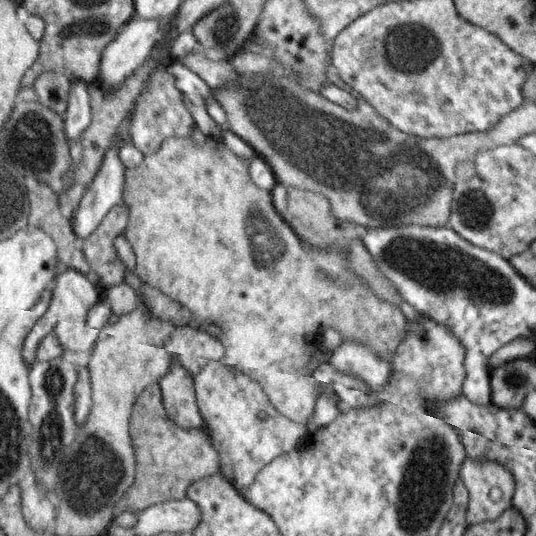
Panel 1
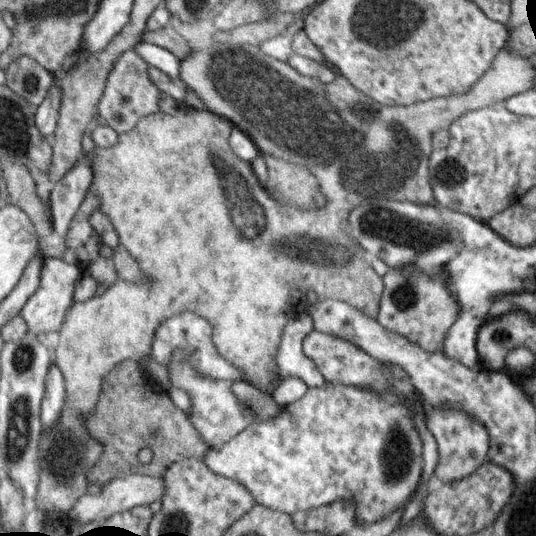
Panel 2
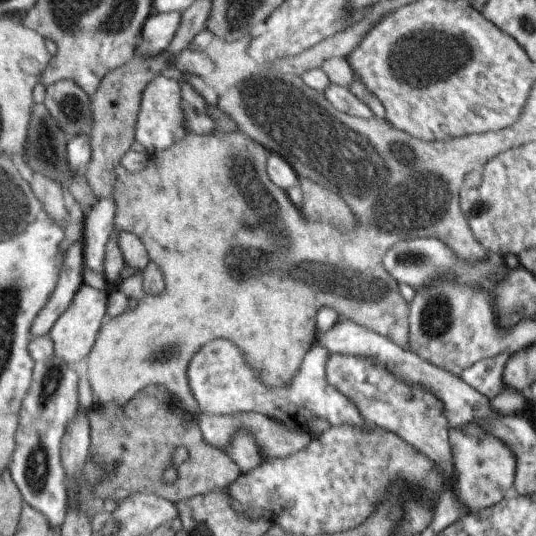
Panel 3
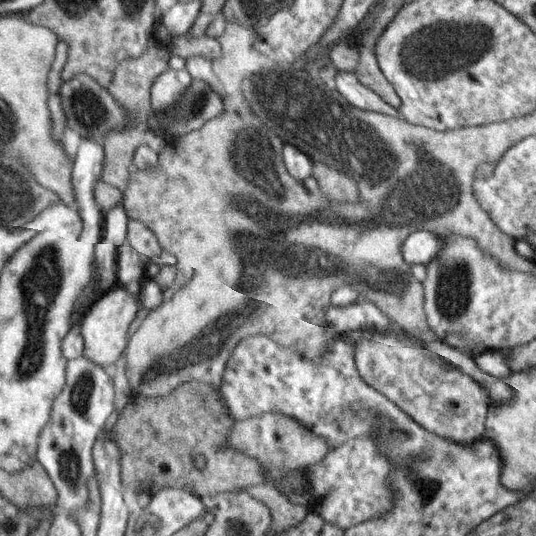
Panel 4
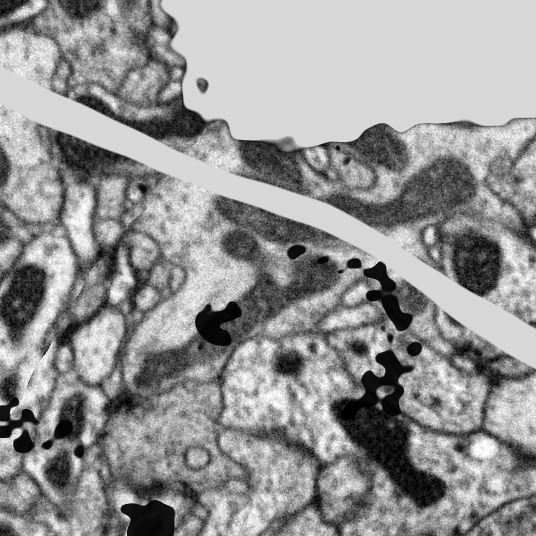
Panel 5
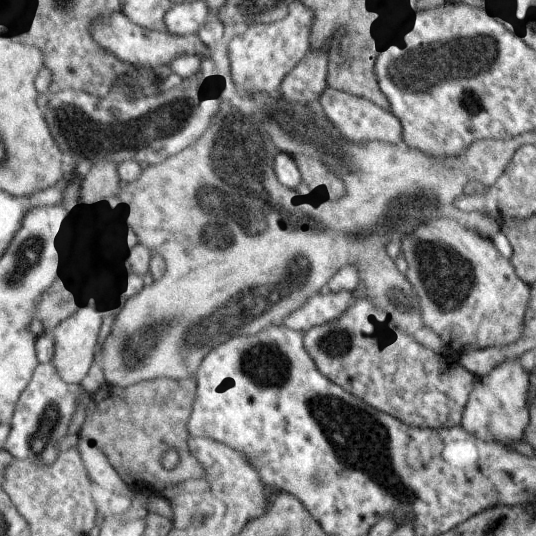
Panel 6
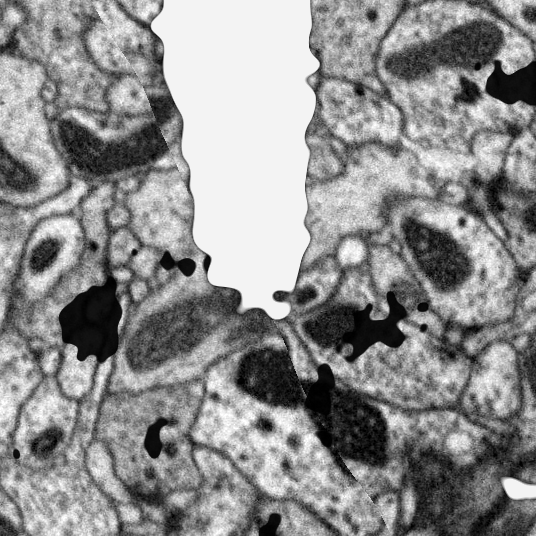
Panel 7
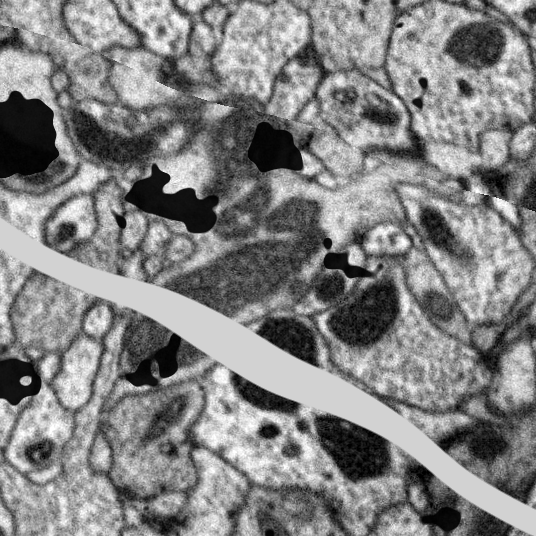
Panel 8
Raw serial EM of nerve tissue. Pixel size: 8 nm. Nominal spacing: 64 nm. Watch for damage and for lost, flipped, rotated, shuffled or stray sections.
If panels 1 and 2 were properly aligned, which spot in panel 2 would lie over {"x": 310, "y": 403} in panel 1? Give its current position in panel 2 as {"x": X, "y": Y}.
{"x": 278, "y": 372}

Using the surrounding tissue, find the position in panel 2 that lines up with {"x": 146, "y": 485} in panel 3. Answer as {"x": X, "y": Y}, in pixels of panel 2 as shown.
{"x": 125, "y": 462}

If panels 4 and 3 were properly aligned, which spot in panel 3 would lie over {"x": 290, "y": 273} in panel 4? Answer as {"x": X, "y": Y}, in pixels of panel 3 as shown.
{"x": 277, "y": 283}

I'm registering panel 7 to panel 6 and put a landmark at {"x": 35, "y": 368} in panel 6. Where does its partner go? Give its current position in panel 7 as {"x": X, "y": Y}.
{"x": 40, "y": 379}

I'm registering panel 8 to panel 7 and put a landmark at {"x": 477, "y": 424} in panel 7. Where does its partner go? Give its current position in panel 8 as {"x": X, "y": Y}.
{"x": 497, "y": 430}

